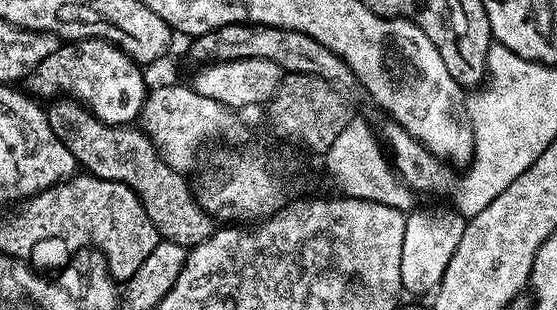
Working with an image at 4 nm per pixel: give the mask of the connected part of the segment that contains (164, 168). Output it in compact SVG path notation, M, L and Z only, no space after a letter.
M59 96L48 104L45 111L49 126L73 154L76 163L92 176L129 185L139 196L151 221L161 230L162 239L172 240L190 250L216 232L212 217L199 206L192 185L183 181L186 180L184 173L175 172L163 161L142 129L102 124L84 105L70 97Z

